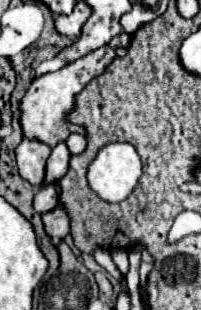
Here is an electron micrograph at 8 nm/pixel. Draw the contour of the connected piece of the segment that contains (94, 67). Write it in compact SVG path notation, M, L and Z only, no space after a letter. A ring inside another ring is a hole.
M102 46L96 52L90 52L88 56L82 56L70 64L66 64L62 70L52 72L52 74L44 74L40 78L34 78L30 88L26 90L22 102L20 102L20 126L24 132L24 138L28 140L40 140L44 144L48 144L50 148L54 148L56 144L64 142L72 132L80 132L86 134L86 130L82 126L76 124L68 124L66 122L66 114L72 110L74 104L74 96L96 76L100 76L104 72L104 68L114 60L116 52L110 46Z

